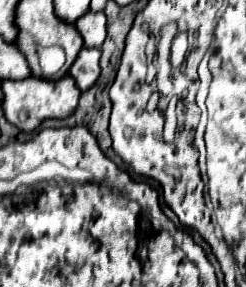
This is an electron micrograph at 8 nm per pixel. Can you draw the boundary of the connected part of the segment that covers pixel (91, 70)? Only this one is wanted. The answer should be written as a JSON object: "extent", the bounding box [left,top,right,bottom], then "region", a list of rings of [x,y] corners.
{"extent":[69,49,101,91],"region":[[[81,49],[75,65],[71,67],[69,75],[75,79],[75,83],[79,85],[81,91],[87,91],[91,89],[97,79],[99,79],[99,73],[101,73],[101,67],[99,67],[99,49]]]}

